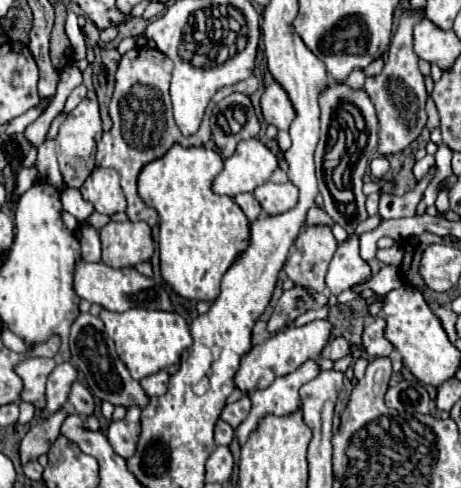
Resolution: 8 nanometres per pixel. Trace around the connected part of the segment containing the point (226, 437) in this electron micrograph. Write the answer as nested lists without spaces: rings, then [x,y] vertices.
[[[219,419],[215,425],[215,443],[217,445],[229,445],[233,441],[233,437],[235,437],[233,427],[229,427],[229,423]]]

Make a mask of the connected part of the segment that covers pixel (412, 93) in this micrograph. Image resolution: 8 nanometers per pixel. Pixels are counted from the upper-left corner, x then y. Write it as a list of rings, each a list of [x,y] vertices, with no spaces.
[[[403,11],[399,27],[397,27],[395,35],[391,37],[383,71],[375,77],[367,77],[367,81],[365,81],[365,91],[377,109],[377,119],[379,119],[377,153],[383,157],[407,149],[419,137],[419,133],[423,131],[423,127],[427,123],[425,103],[427,103],[429,95],[427,95],[425,83],[423,83],[423,75],[417,67],[419,57],[413,51],[413,23],[417,23],[417,19],[421,19],[421,17],[423,17],[423,11],[421,13]]]

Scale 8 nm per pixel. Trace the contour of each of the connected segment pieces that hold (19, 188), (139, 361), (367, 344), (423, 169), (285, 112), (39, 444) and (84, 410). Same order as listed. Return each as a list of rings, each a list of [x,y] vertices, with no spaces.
[[[31,167],[31,169],[21,169],[19,171],[19,175],[17,175],[17,183],[15,183],[15,189],[13,189],[13,193],[11,193],[11,201],[9,201],[9,205],[15,205],[15,201],[35,183],[35,179],[39,177],[39,173],[37,173],[37,169],[35,167]]]
[[[135,307],[123,313],[111,313],[103,309],[99,317],[105,323],[107,333],[115,341],[119,359],[127,365],[133,379],[143,379],[173,363],[179,363],[181,351],[191,345],[187,321],[175,311],[153,311]]]
[[[375,317],[363,331],[363,347],[369,353],[369,357],[385,357],[393,351],[393,345],[385,337],[385,319]]]
[[[425,155],[423,159],[417,161],[413,168],[413,174],[415,179],[419,181],[423,175],[426,175],[429,169],[434,166],[435,157],[433,155]]]
[[[277,81],[267,85],[265,93],[261,95],[261,109],[263,109],[263,119],[275,125],[277,129],[289,129],[293,119],[297,117],[289,95]]]
[[[59,409],[51,417],[47,417],[45,421],[41,421],[29,429],[29,433],[23,437],[21,449],[19,449],[21,465],[39,459],[41,455],[45,455],[51,449],[51,445],[59,437],[59,429],[61,429],[61,423],[65,421],[65,415],[67,415],[67,411]]]
[[[73,383],[71,385],[71,393],[69,393],[69,405],[73,405],[73,409],[79,415],[91,415],[93,413],[93,397],[87,391],[87,387],[83,387],[81,383]]]

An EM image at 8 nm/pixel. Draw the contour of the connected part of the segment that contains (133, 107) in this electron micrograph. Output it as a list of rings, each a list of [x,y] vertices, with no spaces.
[[[135,47],[121,57],[117,69],[115,93],[109,103],[109,115],[113,127],[109,133],[103,133],[101,143],[97,145],[97,167],[115,169],[121,177],[121,189],[127,197],[127,217],[131,221],[147,221],[151,227],[157,223],[157,211],[143,203],[137,193],[137,177],[147,161],[161,159],[175,143],[183,147],[203,147],[211,139],[209,121],[205,115],[205,125],[191,137],[181,135],[179,127],[173,121],[171,97],[169,97],[169,81],[171,81],[173,61],[157,49],[151,47]]]

